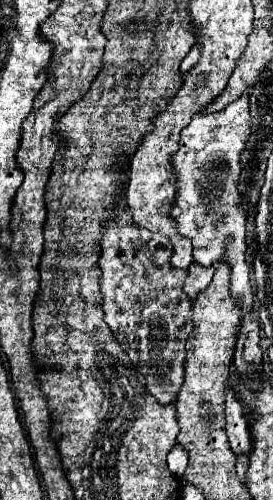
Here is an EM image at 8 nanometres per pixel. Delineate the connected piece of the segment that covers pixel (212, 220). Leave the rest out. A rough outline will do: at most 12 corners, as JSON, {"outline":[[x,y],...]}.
{"outline":[[249,96],[197,112],[171,166],[193,262],[227,258],[253,306],[239,206]]}

